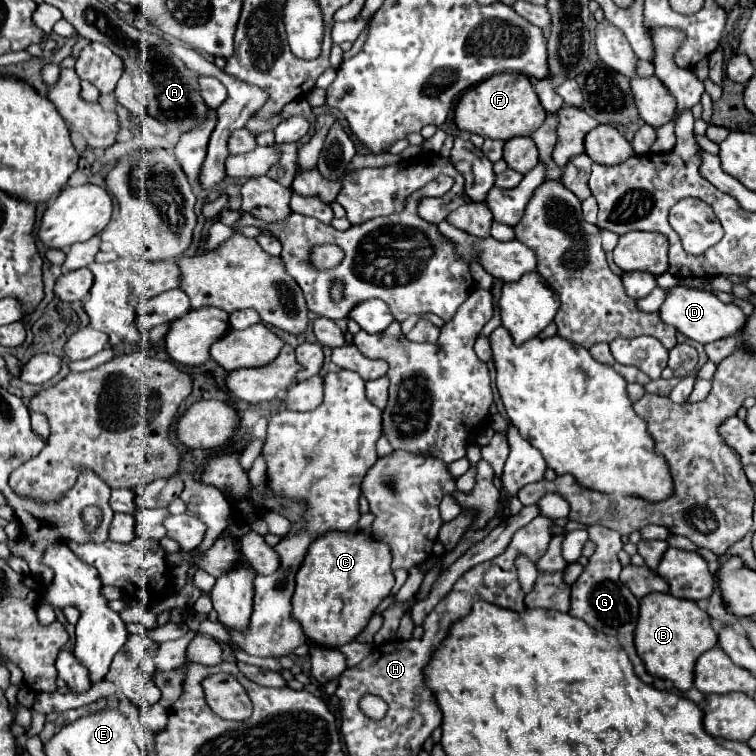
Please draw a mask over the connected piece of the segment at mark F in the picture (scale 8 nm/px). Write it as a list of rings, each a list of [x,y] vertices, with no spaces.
[[[494,74],[474,88],[466,90],[454,110],[454,122],[460,130],[480,134],[482,138],[510,140],[514,136],[532,136],[542,126],[546,112],[526,74]]]

